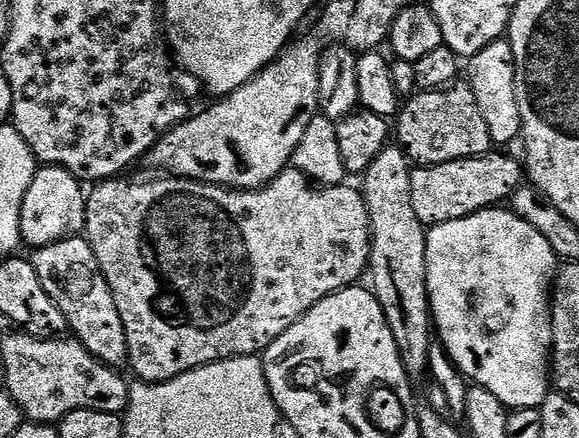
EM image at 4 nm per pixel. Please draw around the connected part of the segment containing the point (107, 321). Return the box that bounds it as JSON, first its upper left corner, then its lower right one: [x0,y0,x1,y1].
[30,235,128,367]

